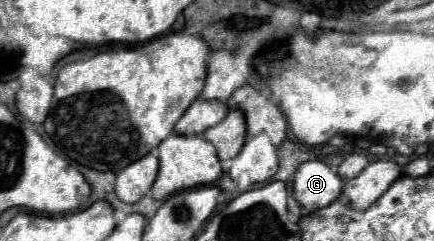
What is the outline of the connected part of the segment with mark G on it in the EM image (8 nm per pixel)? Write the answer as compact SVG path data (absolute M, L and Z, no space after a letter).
M308 160L294 174L294 198L306 210L318 210L340 198L344 182L340 174L320 160Z

